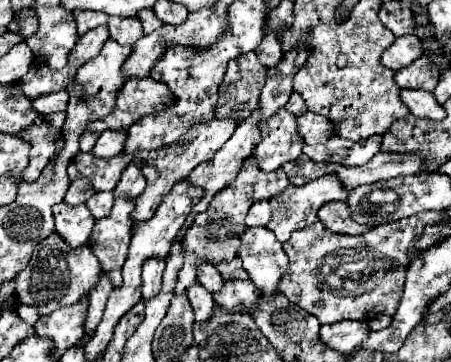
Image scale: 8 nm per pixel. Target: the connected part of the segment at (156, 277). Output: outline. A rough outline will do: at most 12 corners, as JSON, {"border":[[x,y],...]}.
{"border":[[150,258],[142,266],[146,302],[160,292],[166,262]]}

